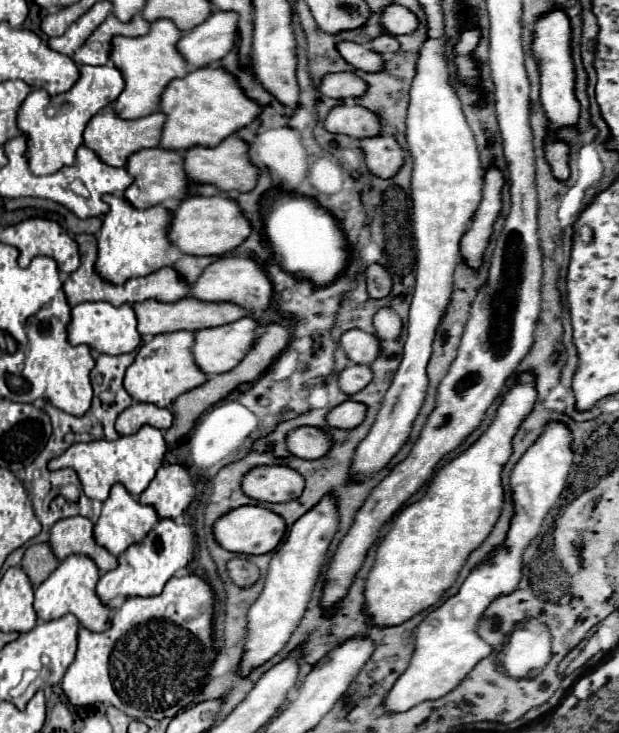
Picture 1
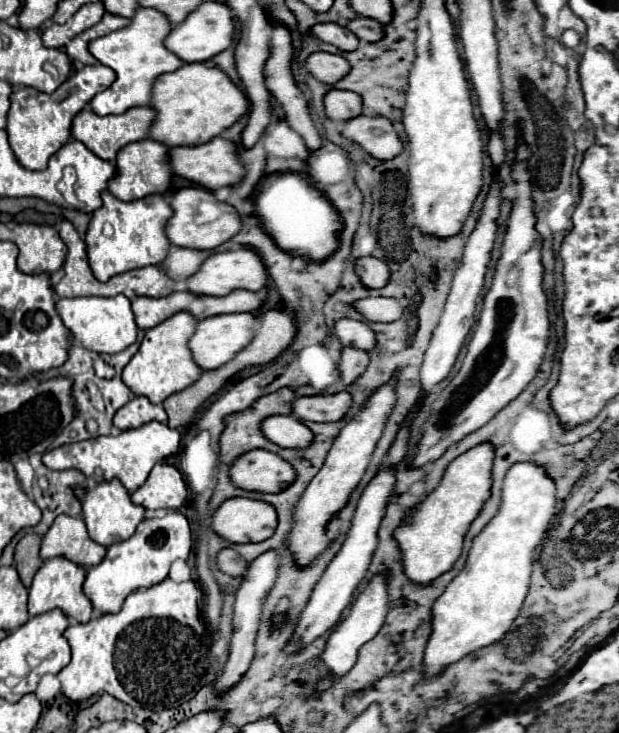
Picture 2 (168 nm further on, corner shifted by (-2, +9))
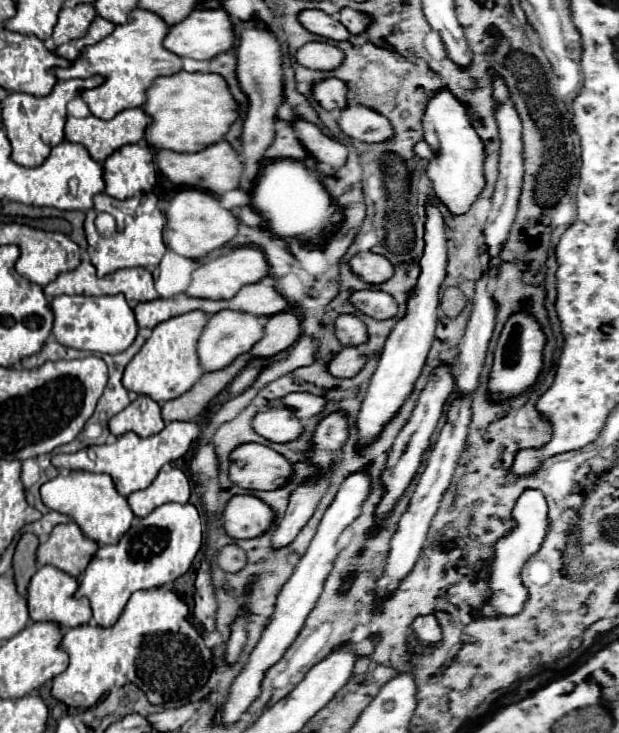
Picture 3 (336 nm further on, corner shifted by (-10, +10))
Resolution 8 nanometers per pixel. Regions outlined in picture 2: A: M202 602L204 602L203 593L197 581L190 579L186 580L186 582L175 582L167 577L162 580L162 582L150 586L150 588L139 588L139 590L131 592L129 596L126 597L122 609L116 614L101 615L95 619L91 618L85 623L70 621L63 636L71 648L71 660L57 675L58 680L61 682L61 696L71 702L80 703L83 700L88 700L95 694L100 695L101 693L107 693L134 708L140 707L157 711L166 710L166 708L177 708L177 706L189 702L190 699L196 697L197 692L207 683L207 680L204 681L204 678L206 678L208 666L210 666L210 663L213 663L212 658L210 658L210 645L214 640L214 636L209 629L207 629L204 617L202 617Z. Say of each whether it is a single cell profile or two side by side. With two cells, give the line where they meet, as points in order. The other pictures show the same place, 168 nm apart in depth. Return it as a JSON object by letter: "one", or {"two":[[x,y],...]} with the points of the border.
{"A":"one"}

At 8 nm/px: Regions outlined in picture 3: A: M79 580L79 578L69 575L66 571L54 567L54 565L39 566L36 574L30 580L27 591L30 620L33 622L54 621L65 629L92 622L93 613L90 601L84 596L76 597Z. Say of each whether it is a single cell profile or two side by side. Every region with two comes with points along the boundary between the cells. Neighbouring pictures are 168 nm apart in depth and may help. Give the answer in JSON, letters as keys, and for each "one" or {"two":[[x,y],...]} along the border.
{"A":"one"}

